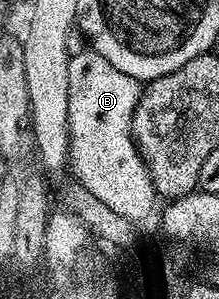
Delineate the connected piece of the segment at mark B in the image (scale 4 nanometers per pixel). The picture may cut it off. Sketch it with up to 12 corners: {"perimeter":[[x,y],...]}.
{"perimeter":[[74,52],[69,171],[97,201],[149,218],[131,136],[140,80]]}

